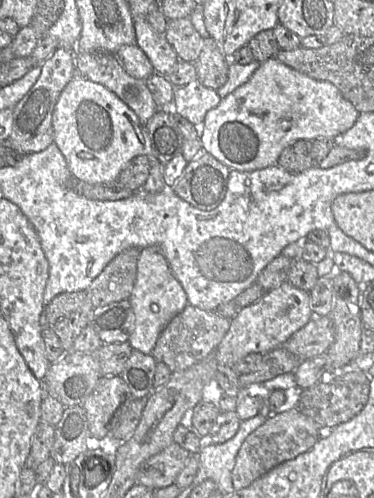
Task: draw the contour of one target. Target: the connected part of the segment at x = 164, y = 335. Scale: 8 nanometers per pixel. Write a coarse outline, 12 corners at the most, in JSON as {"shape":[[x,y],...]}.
{"shape":[[188,303],[151,355],[172,372],[216,349],[230,320]]}

